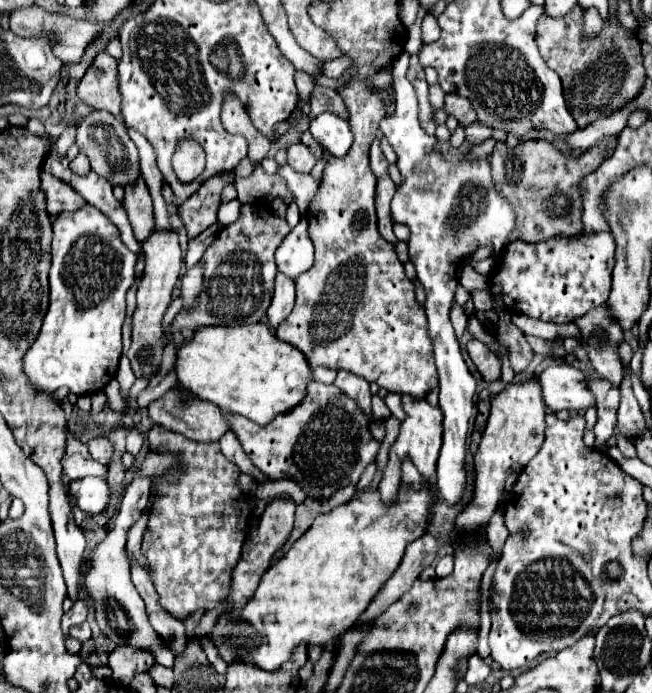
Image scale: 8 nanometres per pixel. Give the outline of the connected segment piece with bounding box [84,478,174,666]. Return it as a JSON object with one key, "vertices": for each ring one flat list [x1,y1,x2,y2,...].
{"vertices":[[134,478,124,494,124,500,118,510,118,518,114,522,114,530,108,532,106,540,90,554,90,572,84,578,84,586,88,588,90,596,96,602,96,620,98,626,118,644,128,644,136,648,150,648,154,652,156,662,162,666,174,664,174,654,168,646,162,644,160,636,154,632,154,628,148,622,144,600,138,596,132,580,130,580,130,560,124,554,126,546,126,534,130,526,142,516,142,510,146,508,150,498,150,480,148,478]]}

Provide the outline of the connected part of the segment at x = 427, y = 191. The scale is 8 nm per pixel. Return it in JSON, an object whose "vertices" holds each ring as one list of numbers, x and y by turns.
{"vertices":[[408,52,394,62,394,114,380,122,380,130,392,144,398,156,398,170,402,184,392,198,392,220,410,228,410,260,416,266,418,280,426,290,426,320,430,340,434,344,434,362,440,380,440,410,444,414,444,436,438,458,438,492,454,504,464,492,466,472,466,432,468,420,474,408,476,380,470,374,450,322,450,310,458,288,457,268,460,260,468,260,478,248,490,246,496,256,508,242,516,224,514,206,500,196,490,176,488,158,470,160,470,152,476,144,464,140,454,148,450,142,440,142,436,136,426,134,418,122,418,98,412,82,406,80]]}

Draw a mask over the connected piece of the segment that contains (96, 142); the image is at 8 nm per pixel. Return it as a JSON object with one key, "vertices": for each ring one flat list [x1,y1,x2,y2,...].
{"vertices":[[90,110,76,122,76,146,90,160,90,166,96,174,110,180,114,186,134,182,140,176,138,168,138,148,126,132,126,124,106,110]]}

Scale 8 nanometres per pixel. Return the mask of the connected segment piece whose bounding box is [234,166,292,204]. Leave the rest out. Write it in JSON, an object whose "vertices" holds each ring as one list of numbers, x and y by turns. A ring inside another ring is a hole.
{"vertices":[[258,166,248,178,236,178,234,186,238,192,238,200,242,204,256,204,260,197,271,201,274,198,282,198,284,202,292,202,292,194,286,190,284,182,274,182,274,178,280,176,268,176,262,166],[284,188,284,190,278,190]]}

